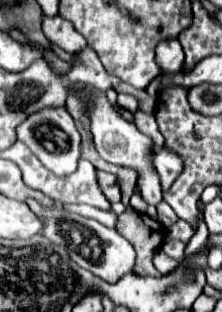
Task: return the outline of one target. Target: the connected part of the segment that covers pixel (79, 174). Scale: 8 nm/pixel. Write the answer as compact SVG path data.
M79 160L79 166L71 176L49 178L43 190L55 202L89 204L99 210L111 210L111 204L107 202L97 180L97 168L91 166L91 162L87 160Z

